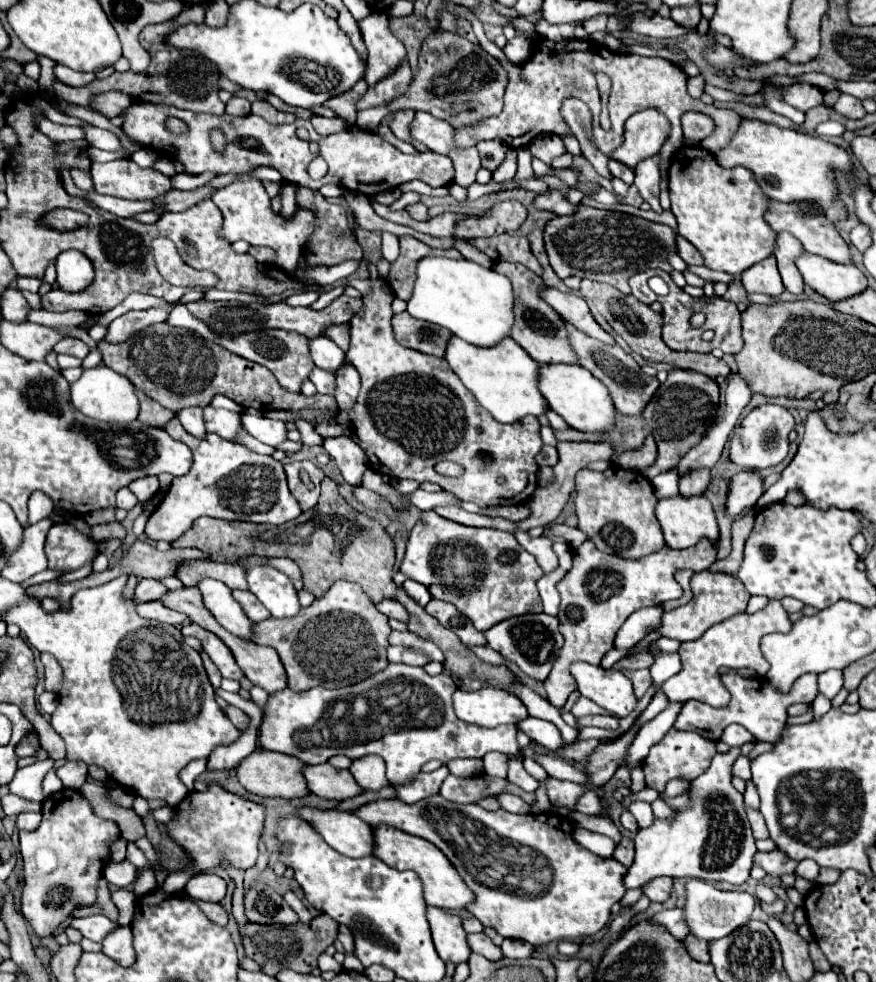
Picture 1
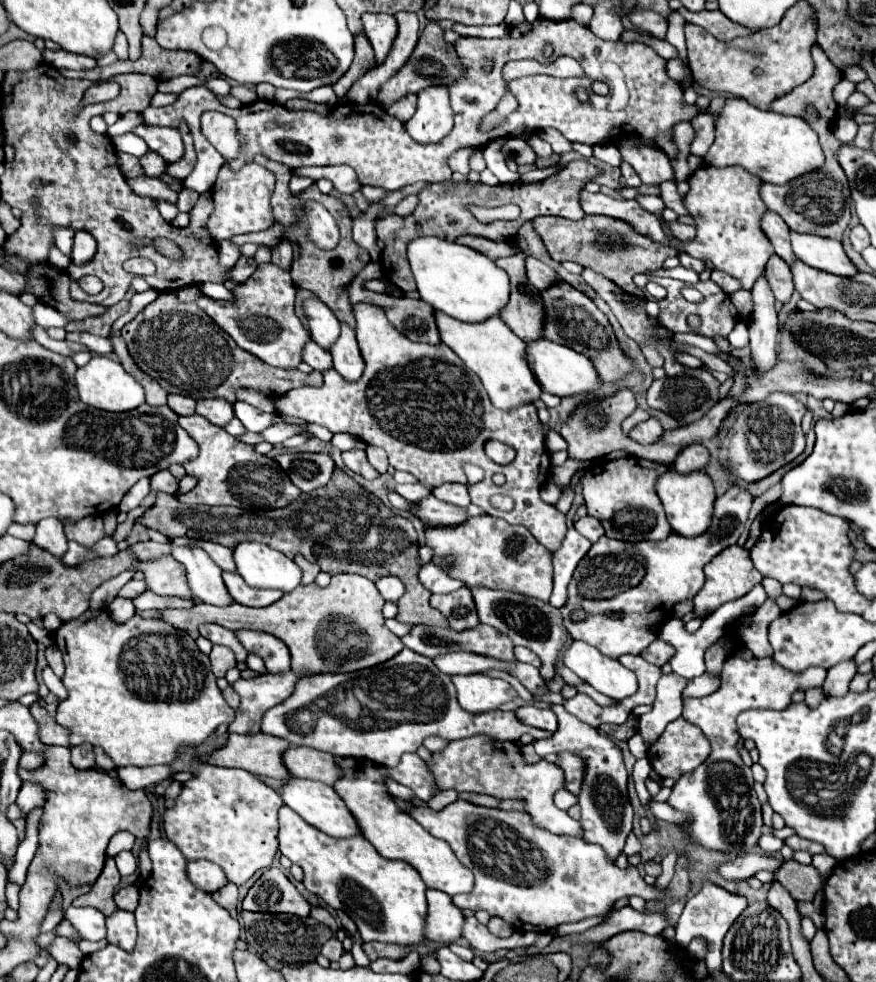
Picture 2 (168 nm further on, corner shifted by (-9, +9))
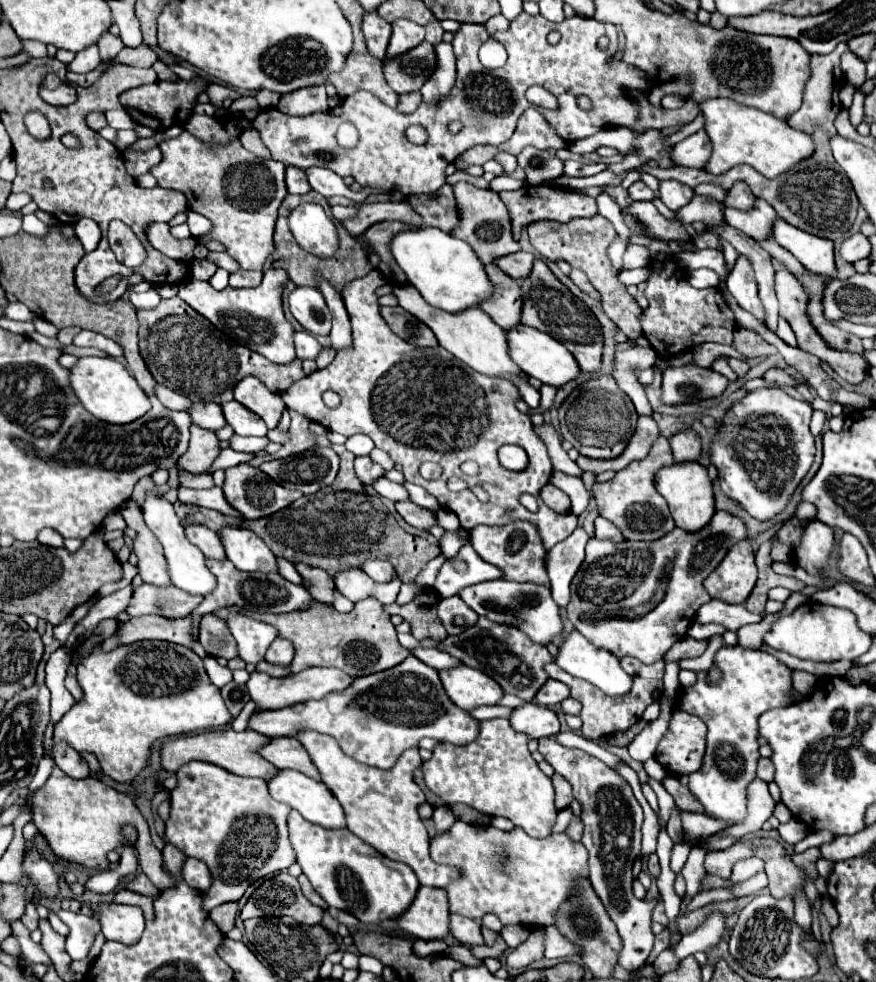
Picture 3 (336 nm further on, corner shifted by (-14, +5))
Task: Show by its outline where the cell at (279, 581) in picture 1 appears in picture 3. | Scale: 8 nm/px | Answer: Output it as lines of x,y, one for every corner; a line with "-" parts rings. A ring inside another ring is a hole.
226,525
220,531
220,541
226,551
226,557
236,565
236,569
264,573
278,571
274,553
258,535
254,535
254,531

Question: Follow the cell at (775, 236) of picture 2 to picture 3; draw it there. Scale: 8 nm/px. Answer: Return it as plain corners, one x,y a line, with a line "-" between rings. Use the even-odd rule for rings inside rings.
756,199
754,209
750,211
724,209
724,219
732,227
740,229
742,233
754,239
766,239
770,237
770,225
774,223
774,219
778,219
778,215
764,199

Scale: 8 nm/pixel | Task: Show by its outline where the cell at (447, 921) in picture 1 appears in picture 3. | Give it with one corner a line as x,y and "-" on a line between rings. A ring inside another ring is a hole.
420,887
410,907
398,919
380,923
386,931
402,929
418,939
442,939
448,935
448,897
444,889

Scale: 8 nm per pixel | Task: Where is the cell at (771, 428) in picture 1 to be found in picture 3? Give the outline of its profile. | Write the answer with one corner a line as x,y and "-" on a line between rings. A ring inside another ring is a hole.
754,389
748,391
740,401
734,401
730,411
724,415
718,433
712,437
710,443
710,463
718,469
718,479
722,491
738,501
754,519
770,521
780,515
792,495
796,493
798,485
810,471
814,463
814,437
808,429
812,417
812,407
806,401
796,401
788,397
782,389

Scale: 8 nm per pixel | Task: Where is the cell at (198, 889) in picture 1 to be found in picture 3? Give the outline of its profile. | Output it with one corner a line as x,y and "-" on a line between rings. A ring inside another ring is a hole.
184,859
184,865
182,865
182,871
180,871
182,879
196,891
204,893
210,885
212,885
212,877
210,877
210,871
208,867
200,861
200,859

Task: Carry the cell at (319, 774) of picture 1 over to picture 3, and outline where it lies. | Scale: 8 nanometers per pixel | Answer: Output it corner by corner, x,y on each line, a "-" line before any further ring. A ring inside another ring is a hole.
272,737
268,745
258,749
258,753
276,769
296,769
308,777
320,779
318,769
310,761
310,755
294,737

